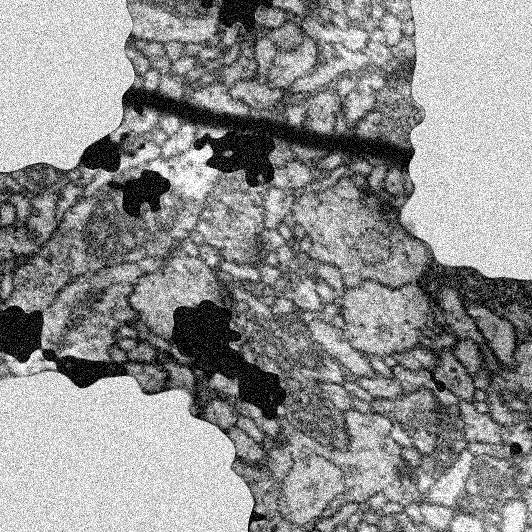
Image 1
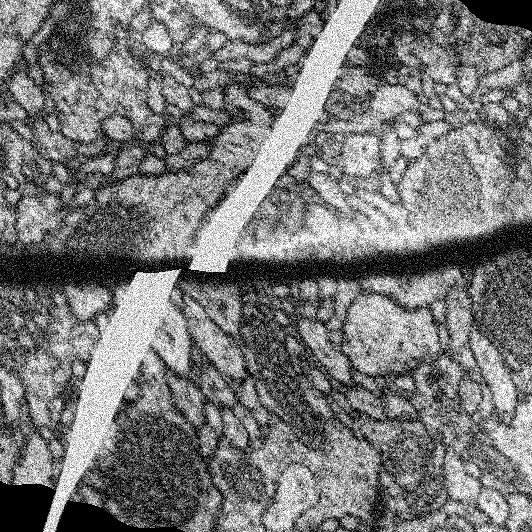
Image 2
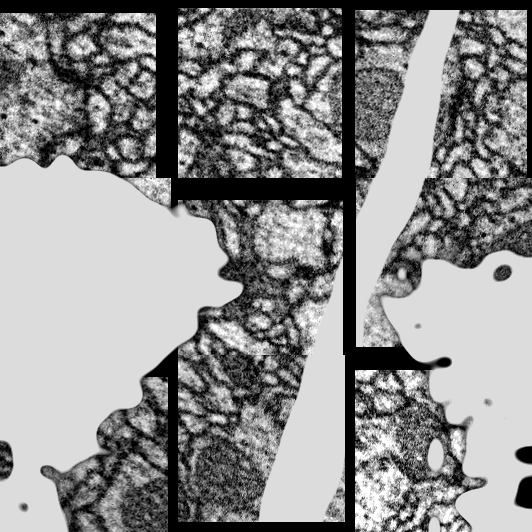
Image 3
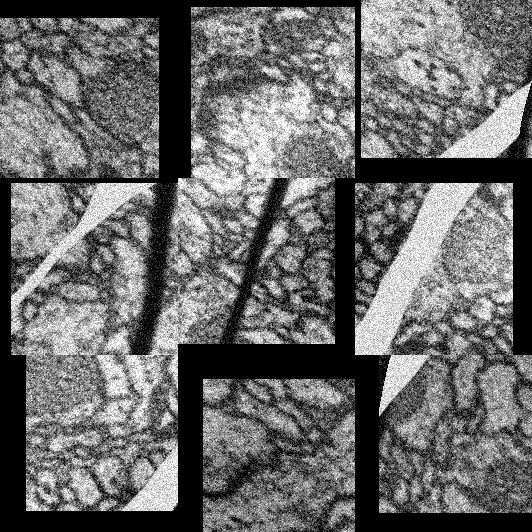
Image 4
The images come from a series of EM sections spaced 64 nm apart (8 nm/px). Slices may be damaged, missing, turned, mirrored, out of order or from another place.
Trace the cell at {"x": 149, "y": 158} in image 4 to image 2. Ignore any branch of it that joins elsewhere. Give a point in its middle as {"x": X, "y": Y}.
{"x": 405, "y": 386}

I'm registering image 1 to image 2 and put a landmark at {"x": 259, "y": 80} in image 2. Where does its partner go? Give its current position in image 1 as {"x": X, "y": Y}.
{"x": 228, "y": 76}

